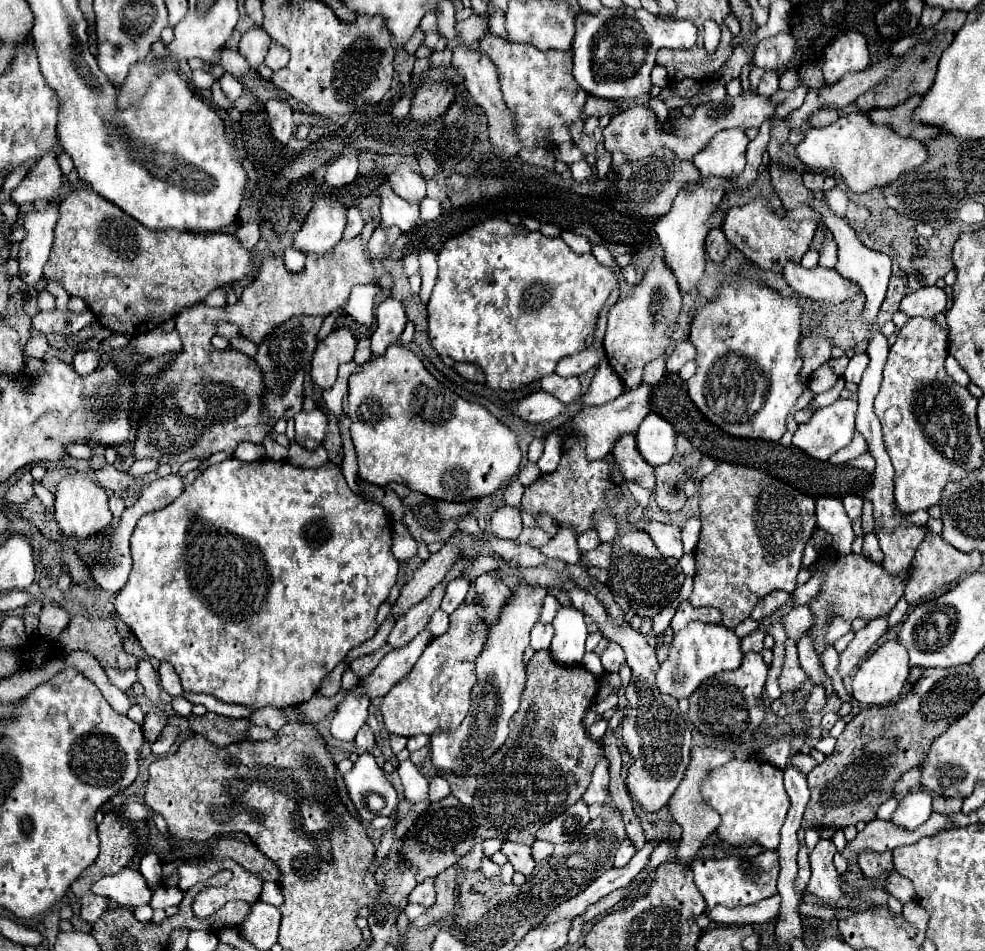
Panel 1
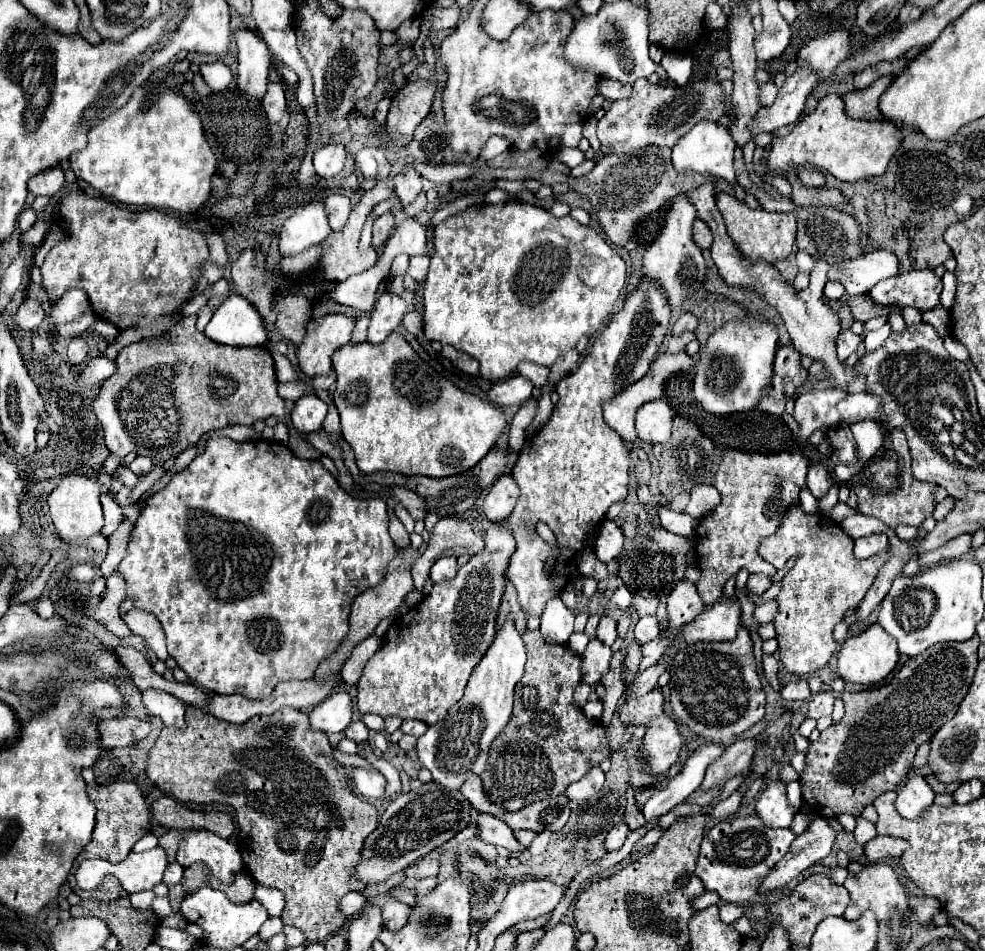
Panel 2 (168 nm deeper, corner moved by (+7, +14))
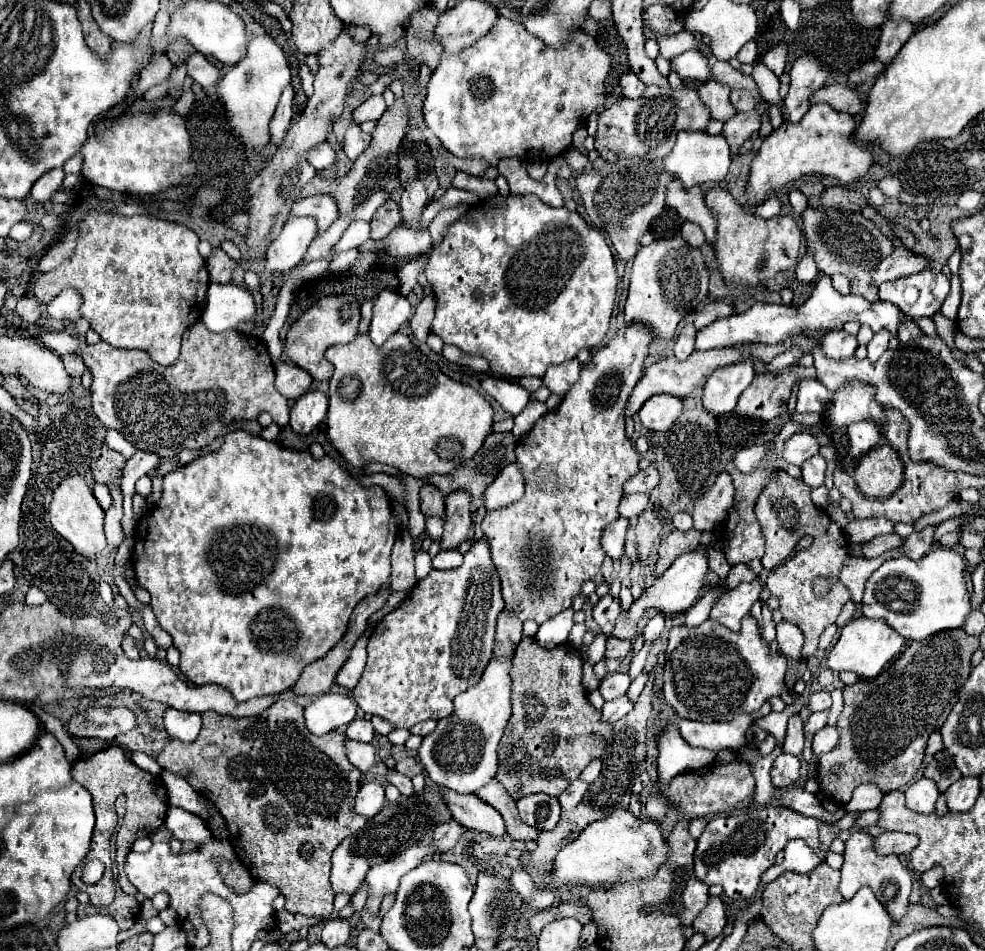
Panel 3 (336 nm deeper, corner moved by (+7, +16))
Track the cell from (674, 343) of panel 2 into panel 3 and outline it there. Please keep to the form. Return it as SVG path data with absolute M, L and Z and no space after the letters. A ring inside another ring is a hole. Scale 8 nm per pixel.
M686 324L674 340L674 356L678 360L686 360L692 354L694 338L696 338L696 328L692 324Z

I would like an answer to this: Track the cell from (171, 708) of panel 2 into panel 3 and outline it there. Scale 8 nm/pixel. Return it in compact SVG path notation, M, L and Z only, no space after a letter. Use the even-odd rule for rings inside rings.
M168 708L164 712L164 728L172 738L178 738L182 742L192 742L196 740L198 732L200 732L202 720L198 714L190 714L190 712L182 712L176 708Z

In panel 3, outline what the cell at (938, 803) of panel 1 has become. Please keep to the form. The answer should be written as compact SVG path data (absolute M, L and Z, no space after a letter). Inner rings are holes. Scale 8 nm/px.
M940 750L932 758L932 762L924 768L924 776L930 778L930 780L934 780L938 784L940 792L946 792L954 782L958 782L962 778L962 774L956 772L956 768L954 768L952 760L948 758L946 750Z

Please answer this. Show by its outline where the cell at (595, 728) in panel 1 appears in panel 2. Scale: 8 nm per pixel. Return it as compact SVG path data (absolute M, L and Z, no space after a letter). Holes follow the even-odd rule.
M594 700L594 702L586 702L586 706L582 708L586 718L590 720L598 720L602 716L602 700Z

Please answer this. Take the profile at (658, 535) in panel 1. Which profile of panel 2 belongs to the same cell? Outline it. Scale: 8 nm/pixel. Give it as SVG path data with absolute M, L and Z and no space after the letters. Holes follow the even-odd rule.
M666 506L660 508L660 522L662 522L662 528L666 528L668 532L674 532L674 534L680 534L680 536L692 538L696 532L696 522L688 514L674 512Z

